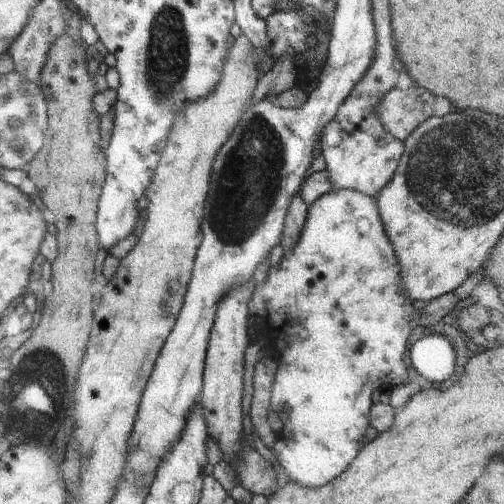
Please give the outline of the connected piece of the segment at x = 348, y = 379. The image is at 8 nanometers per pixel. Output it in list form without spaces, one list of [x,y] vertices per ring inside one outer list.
[[[338,188],[320,196],[314,204],[309,206],[304,228],[300,232],[300,238],[296,240],[296,246],[284,253],[276,267],[269,268],[265,282],[256,287],[253,301],[250,302],[250,310],[257,314],[267,313],[273,327],[278,330],[275,353],[278,355],[276,360],[279,366],[274,376],[274,382],[272,382],[271,408],[281,418],[283,429],[279,434],[279,439],[274,443],[272,451],[280,468],[283,469],[285,479],[290,482],[296,482],[302,488],[320,488],[333,481],[334,478],[340,477],[356,460],[357,454],[361,452],[362,439],[370,426],[369,412],[370,406],[372,406],[372,398],[370,398],[372,392],[376,391],[376,388],[391,392],[396,386],[408,383],[408,370],[404,364],[404,356],[408,350],[406,342],[408,342],[410,332],[418,326],[420,312],[412,308],[410,298],[402,290],[401,284],[401,265],[392,243],[386,236],[377,206],[377,198],[362,194],[358,190]]]

